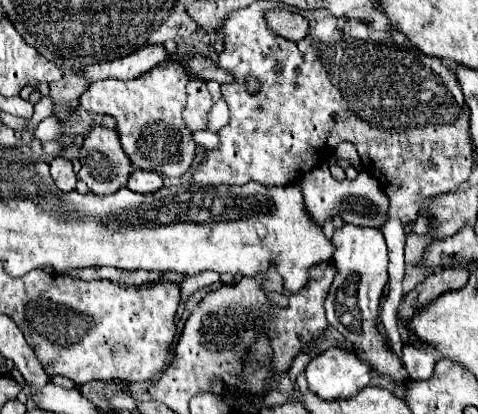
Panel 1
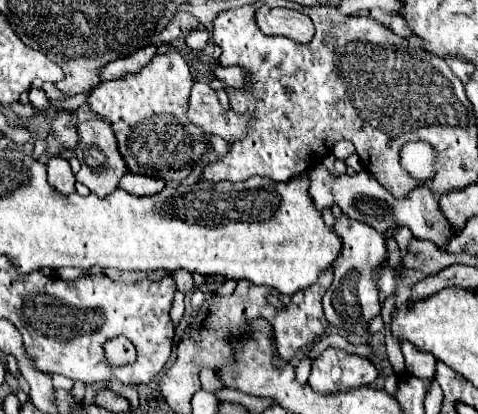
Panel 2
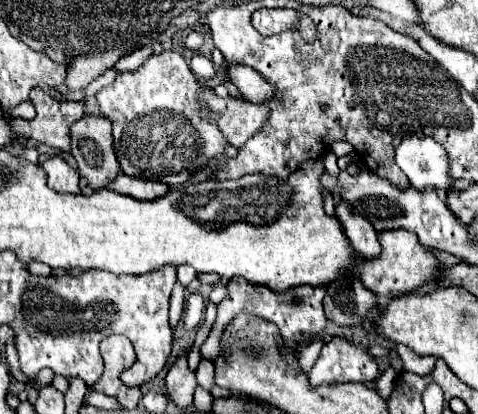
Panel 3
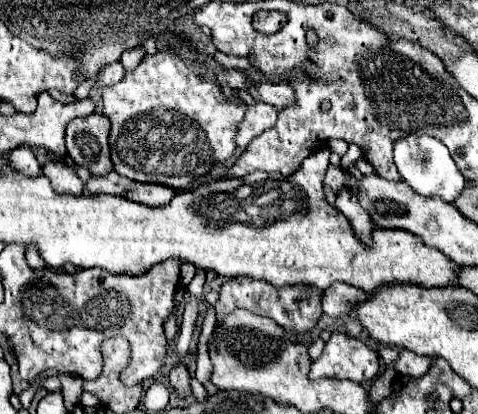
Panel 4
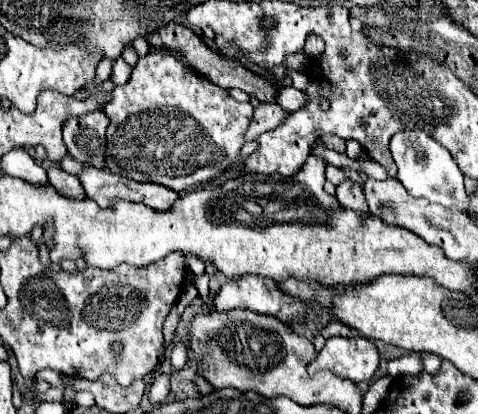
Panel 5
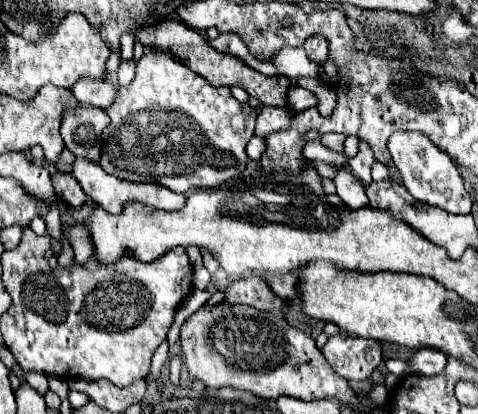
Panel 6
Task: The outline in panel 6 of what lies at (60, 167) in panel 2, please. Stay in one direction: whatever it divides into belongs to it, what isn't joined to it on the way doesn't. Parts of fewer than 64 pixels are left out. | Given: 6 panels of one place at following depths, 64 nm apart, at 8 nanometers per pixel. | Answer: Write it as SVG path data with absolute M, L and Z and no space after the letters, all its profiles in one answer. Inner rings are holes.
M56 172L50 176L56 196L60 200L64 200L68 206L72 206L74 210L78 210L84 202L86 202L86 194L82 190L82 186L78 184L78 180L72 174L64 174L64 172Z

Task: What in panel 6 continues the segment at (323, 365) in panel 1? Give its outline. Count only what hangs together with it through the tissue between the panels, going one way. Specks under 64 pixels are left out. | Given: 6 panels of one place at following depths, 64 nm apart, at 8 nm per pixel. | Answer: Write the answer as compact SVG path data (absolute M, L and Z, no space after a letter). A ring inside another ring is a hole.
M336 334L322 348L334 372L346 380L366 380L382 362L382 344L368 338Z

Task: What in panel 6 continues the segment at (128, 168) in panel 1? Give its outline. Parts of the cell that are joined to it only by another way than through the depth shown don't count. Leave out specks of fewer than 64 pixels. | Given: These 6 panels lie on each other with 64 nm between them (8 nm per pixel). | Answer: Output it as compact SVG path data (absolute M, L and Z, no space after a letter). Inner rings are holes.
M80 106L76 110L64 112L62 138L66 148L76 156L90 162L100 160L100 134L110 124L108 114L96 106Z

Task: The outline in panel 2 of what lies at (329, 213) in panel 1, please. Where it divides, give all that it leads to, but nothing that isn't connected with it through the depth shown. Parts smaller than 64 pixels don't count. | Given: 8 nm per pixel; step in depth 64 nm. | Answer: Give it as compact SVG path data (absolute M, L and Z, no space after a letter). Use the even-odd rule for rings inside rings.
M318 164L310 170L310 188L308 194L312 198L312 204L316 204L316 208L320 212L324 212L326 208L338 206L348 218L364 222L368 226L372 226L378 232L386 232L390 226L400 224L400 226L408 226L412 230L412 234L420 240L430 240L436 246L444 246L450 238L452 238L452 228L448 228L448 222L444 220L444 216L440 216L440 210L436 208L436 196L432 192L428 192L428 188L416 188L414 192L410 192L408 198L404 200L396 200L370 172L362 170L356 176L330 176L330 172L326 170L324 164Z

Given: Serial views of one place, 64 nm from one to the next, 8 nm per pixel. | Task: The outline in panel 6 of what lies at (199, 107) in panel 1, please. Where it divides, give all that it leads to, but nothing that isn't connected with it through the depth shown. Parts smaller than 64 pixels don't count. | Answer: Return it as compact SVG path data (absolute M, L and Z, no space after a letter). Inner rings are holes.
M260 106L254 134L264 138L270 132L278 132L280 128L286 128L290 124L288 114L290 112L286 112L286 108L280 108L280 106Z

